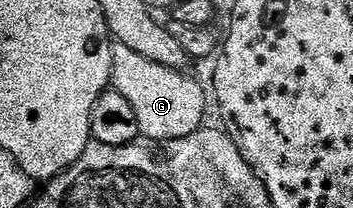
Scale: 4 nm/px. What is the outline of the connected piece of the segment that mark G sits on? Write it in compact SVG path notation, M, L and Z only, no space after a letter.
M112 41L111 51L113 52L113 68L111 69L111 86L121 96L125 96L125 101L133 108L137 115L137 128L140 135L148 142L172 142L181 140L185 136L193 136L193 132L204 129L203 117L207 114L207 102L209 106L209 94L203 91L203 86L195 78L190 78L190 73L174 70L165 64L153 64L153 60L145 60L145 56L140 56L125 44Z

